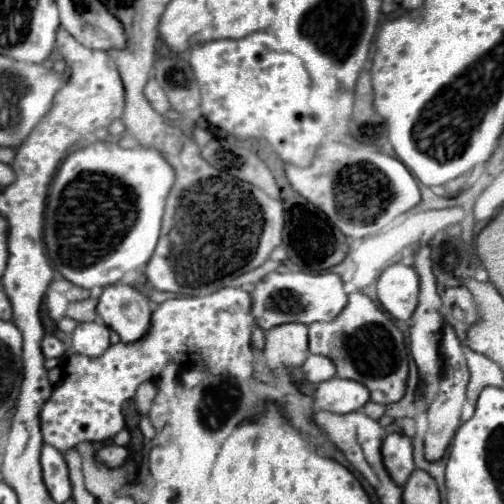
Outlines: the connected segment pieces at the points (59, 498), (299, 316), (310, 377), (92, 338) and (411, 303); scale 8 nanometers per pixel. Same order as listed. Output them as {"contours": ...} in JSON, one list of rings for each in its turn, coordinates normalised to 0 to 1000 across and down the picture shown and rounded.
{"contours":[[[[87,883],[83,899],[79,899],[79,923],[83,923],[83,954],[87,954],[99,986],[111,998],[135,994],[143,982],[143,966],[139,966],[127,903],[115,891]]],[[[567,538],[567,542],[532,542],[516,554],[500,581],[500,629],[508,645],[524,657],[563,645],[563,641],[603,641],[623,637],[659,637],[675,613],[690,601],[683,581],[679,554],[667,542],[607,542],[607,538]]],[[[615,704],[603,716],[599,736],[603,736],[603,752],[619,764],[651,756],[667,744],[667,728],[659,724],[659,716],[651,716],[651,708],[635,708],[635,704]]],[[[159,641],[143,661],[143,688],[151,700],[198,708],[218,688],[214,649],[202,641]]],[[[774,526],[750,554],[750,597],[790,637],[810,637],[829,605],[829,542],[810,526]]]]}

